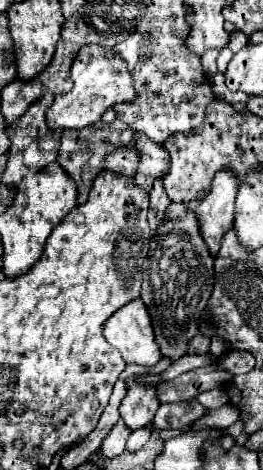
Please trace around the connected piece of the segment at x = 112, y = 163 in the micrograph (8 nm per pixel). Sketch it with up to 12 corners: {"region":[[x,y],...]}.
{"region":[[118,147],[106,155],[106,169],[136,173],[136,151]]}

